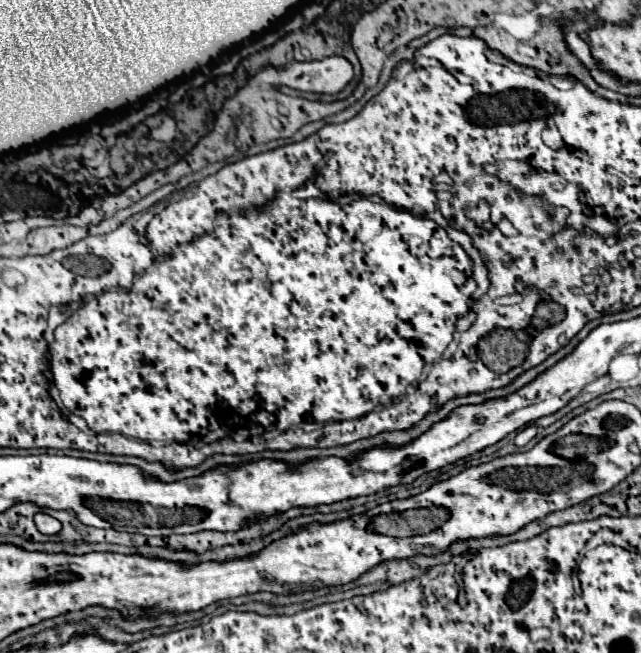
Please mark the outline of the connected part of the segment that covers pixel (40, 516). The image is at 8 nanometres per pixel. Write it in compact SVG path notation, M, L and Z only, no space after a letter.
M36 513L36 515L34 515L34 523L36 523L38 531L44 533L44 535L54 535L54 533L58 533L60 527L62 527L58 519L54 519L54 517L46 515L46 513Z

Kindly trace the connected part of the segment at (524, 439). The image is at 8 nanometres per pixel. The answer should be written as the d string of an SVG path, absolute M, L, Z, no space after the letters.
M528 425L528 427L524 427L522 431L518 431L514 443L516 443L518 447L522 447L522 445L526 445L530 439L534 439L536 433L538 433L538 427L536 427L536 425Z

